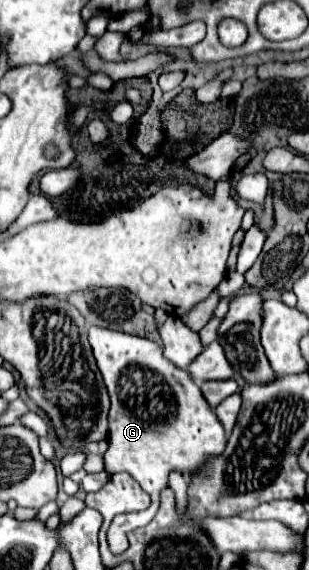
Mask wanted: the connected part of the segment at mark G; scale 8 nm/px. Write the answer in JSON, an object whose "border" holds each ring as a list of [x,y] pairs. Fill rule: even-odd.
{"border":[[[92,326],[88,330],[88,340],[94,352],[94,358],[98,362],[98,368],[102,372],[104,384],[110,394],[110,428],[108,428],[108,450],[104,454],[104,466],[108,474],[116,472],[128,472],[152,498],[152,504],[142,510],[142,512],[130,512],[130,514],[120,514],[112,520],[110,530],[108,530],[108,544],[114,554],[120,554],[128,548],[128,532],[138,530],[142,526],[148,526],[154,514],[158,512],[160,506],[160,490],[168,486],[168,474],[172,470],[178,470],[182,474],[194,472],[208,454],[222,454],[226,446],[226,432],[218,416],[214,414],[212,406],[206,402],[206,398],[200,392],[200,386],[192,382],[188,372],[172,364],[170,360],[164,358],[162,346],[156,344],[154,340],[144,340],[144,338],[134,338],[132,334],[122,334],[118,330],[106,330]]]}

